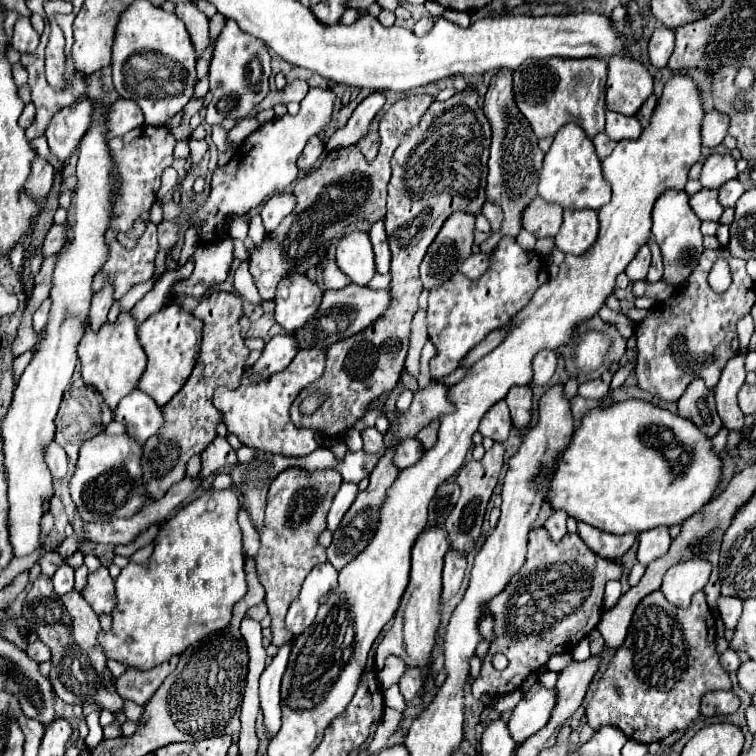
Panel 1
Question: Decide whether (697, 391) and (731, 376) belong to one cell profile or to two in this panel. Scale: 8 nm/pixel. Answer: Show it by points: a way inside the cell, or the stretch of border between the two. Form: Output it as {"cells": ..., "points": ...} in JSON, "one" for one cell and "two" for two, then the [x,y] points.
{"cells":"two","points":[[713,390],[716,411],[718,412],[718,415],[720,416],[720,419],[722,420],[724,427]]}

